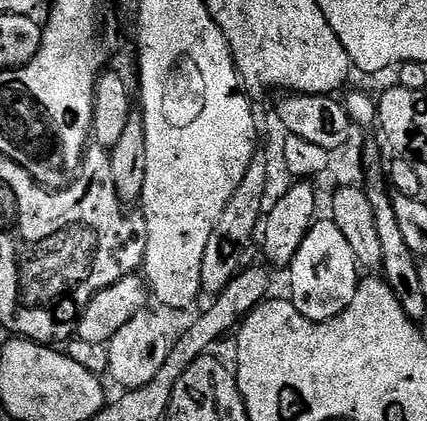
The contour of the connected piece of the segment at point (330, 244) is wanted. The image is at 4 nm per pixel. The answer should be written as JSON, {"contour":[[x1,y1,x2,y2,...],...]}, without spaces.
{"contour":[[332,220,321,221,314,221,287,272,291,290,289,300,299,308,303,317,318,324,331,322,340,316,351,300,355,300,359,285,357,257,355,252,351,252,351,244,347,244,347,236,339,232]]}

